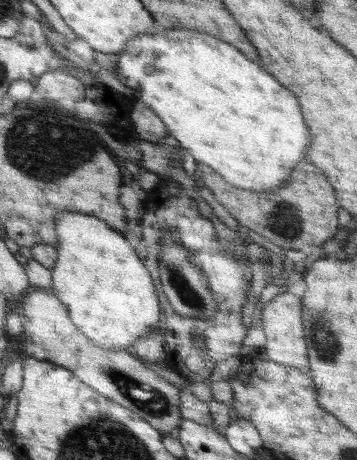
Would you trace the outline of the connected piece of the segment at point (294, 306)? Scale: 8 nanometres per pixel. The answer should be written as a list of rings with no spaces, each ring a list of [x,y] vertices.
[[[280,292],[265,304],[262,310],[261,325],[266,336],[265,351],[272,362],[302,370],[310,374],[308,358],[306,358],[306,342],[304,342],[304,327],[302,324],[301,297],[288,292]]]

